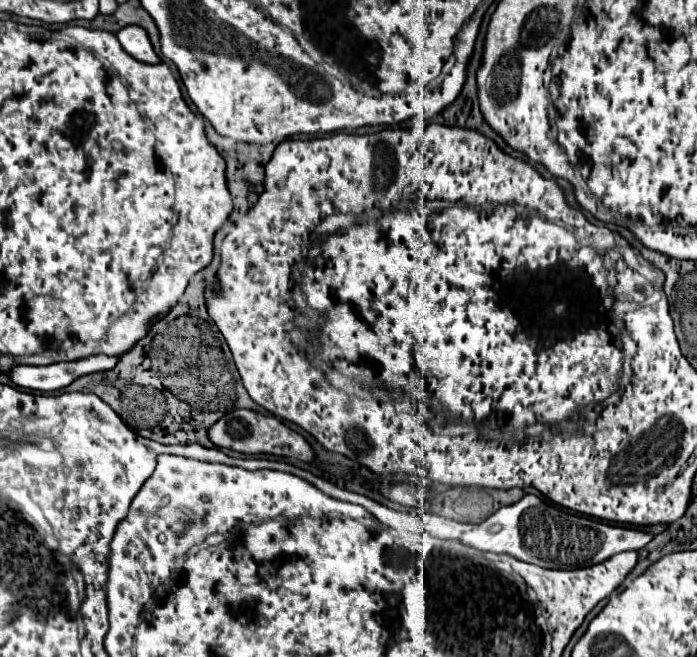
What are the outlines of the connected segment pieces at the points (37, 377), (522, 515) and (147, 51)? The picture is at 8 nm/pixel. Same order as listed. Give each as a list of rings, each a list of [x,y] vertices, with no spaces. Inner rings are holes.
[[[95,354],[91,358],[81,358],[75,362],[57,362],[49,366],[21,366],[17,364],[11,374],[11,382],[21,388],[39,390],[39,392],[55,392],[69,386],[73,380],[93,372],[113,370],[119,358],[111,358],[105,354]]]
[[[525,494],[519,502],[499,508],[493,516],[479,524],[461,524],[447,518],[447,540],[459,540],[477,550],[511,554],[517,560],[541,566],[541,568],[585,568],[605,562],[613,554],[625,550],[641,550],[653,540],[653,534],[605,524],[595,518],[571,514],[569,510],[545,502],[533,494]]]
[[[127,26],[123,30],[117,32],[117,38],[121,42],[121,46],[137,60],[145,62],[145,64],[159,64],[161,58],[155,54],[151,40],[147,36],[147,32],[141,26]]]

